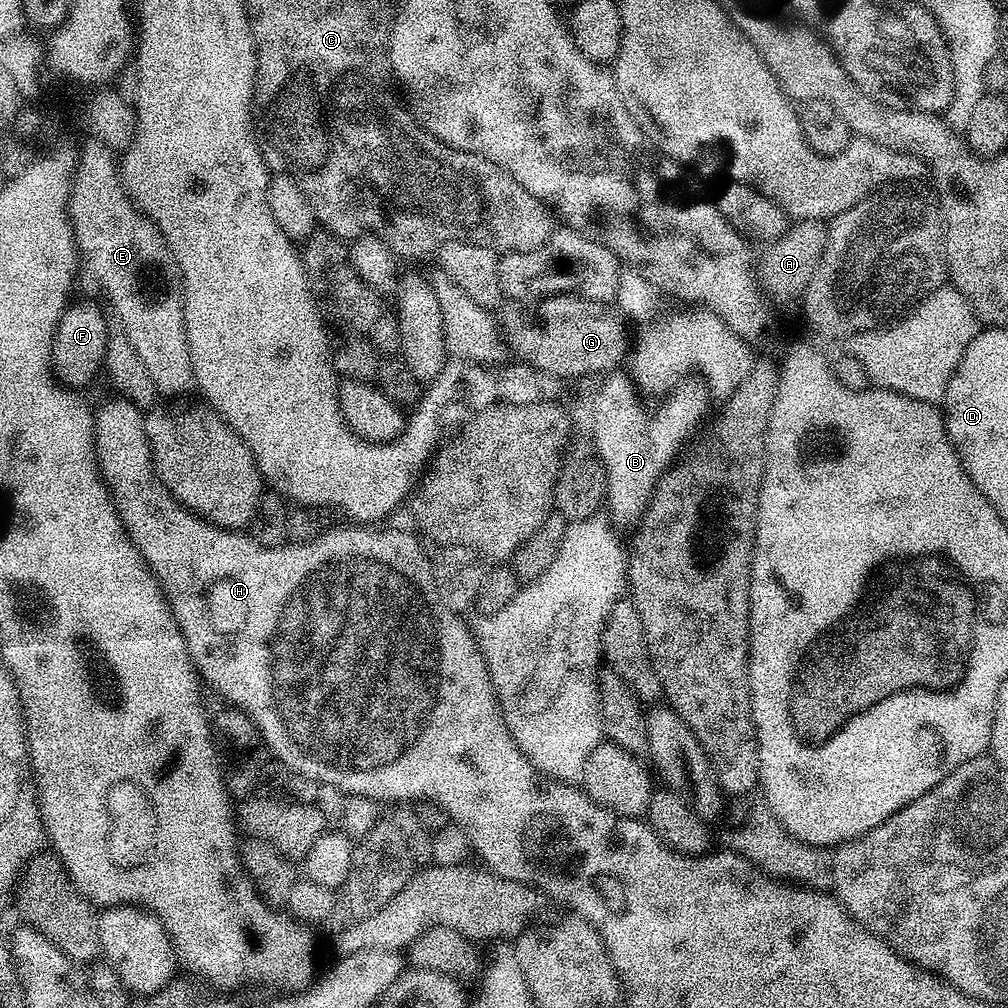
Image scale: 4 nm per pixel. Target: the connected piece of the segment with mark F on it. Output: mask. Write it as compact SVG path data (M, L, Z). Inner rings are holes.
M88 300L69 303L56 323L56 333L52 339L52 371L61 384L73 389L84 387L101 374L107 354L108 326L104 317L105 309L91 304Z

